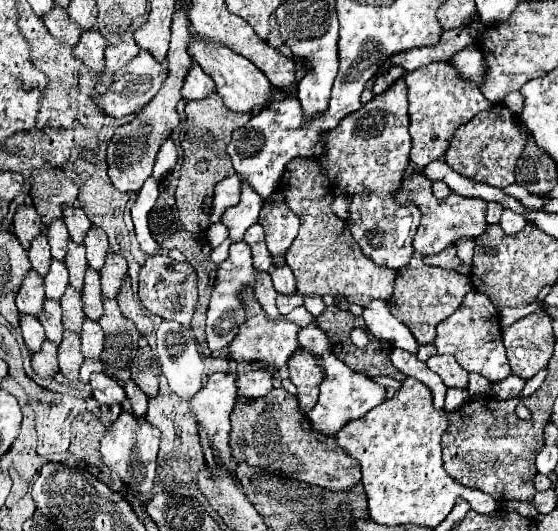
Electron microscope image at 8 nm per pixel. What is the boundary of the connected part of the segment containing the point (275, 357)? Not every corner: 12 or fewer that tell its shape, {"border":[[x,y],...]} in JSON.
{"border":[[241,290],[247,318],[229,344],[235,362],[265,362],[279,370],[299,348],[301,328],[269,320]]}

